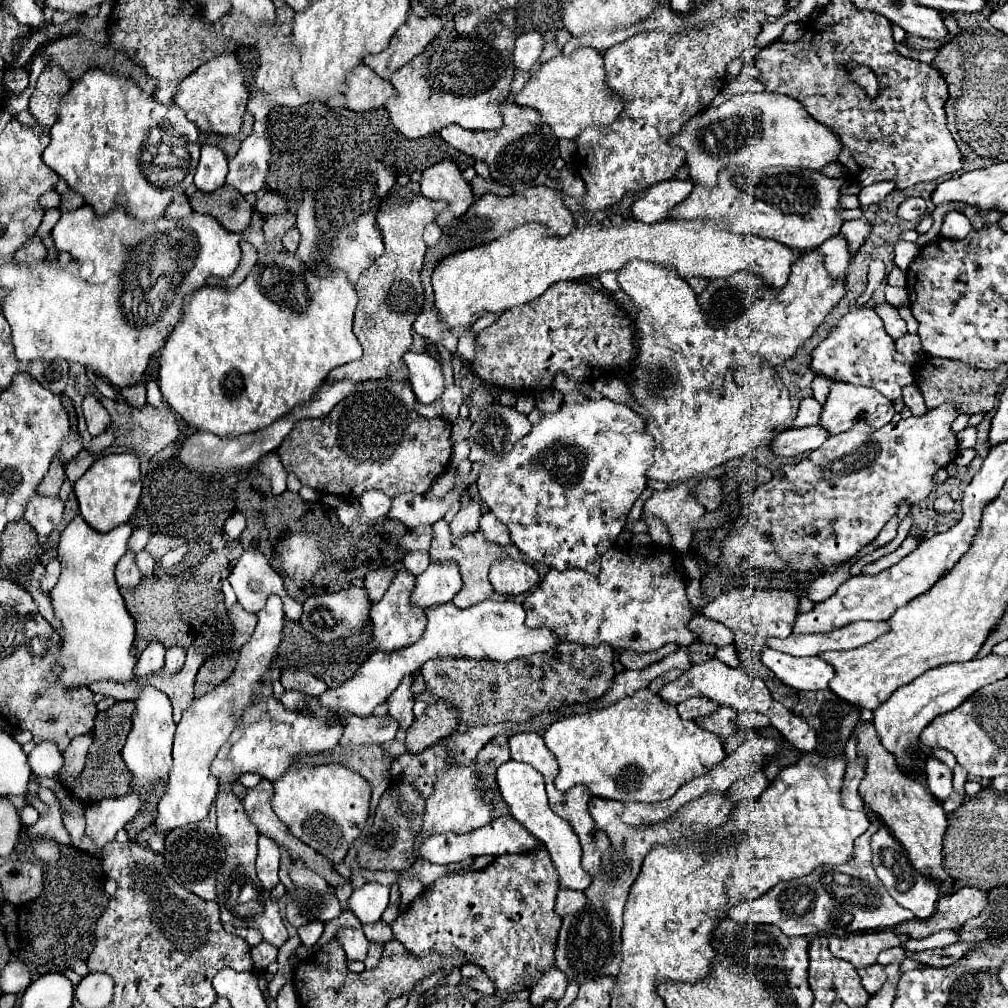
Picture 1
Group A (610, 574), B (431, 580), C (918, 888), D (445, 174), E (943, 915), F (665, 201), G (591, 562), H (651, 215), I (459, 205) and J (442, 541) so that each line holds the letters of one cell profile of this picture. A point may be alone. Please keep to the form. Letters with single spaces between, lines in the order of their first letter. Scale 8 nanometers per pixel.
A
B
C
D I
E
F H
G
J

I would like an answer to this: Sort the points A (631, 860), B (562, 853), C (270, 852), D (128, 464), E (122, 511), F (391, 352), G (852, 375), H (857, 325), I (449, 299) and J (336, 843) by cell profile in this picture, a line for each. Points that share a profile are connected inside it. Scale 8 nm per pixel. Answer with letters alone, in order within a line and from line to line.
A
B
C
D E
F
G H
I
J

